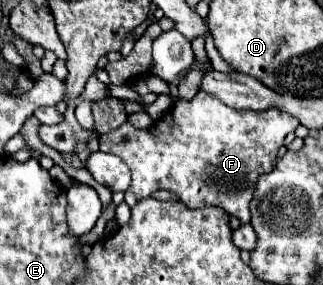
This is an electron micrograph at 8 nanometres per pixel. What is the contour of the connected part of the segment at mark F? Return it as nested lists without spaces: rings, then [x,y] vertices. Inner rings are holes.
[[[198,91],[192,101],[178,99],[150,129],[138,129],[130,121],[118,129],[100,135],[100,151],[118,155],[132,171],[132,183],[126,189],[126,203],[134,207],[156,189],[178,195],[190,209],[216,205],[250,223],[250,201],[260,175],[272,171],[284,137],[298,127],[288,113],[236,111],[214,95]]]

